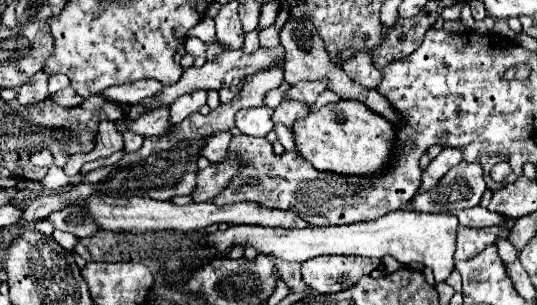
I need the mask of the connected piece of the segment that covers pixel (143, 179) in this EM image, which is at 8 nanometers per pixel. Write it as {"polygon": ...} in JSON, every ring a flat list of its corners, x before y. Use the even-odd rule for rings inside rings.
{"polygon":[[274,65,270,69,264,69,256,75,248,75,242,83,242,91,230,101,222,103,220,107,212,109,208,115,200,115,198,111,184,119,184,123,178,123,176,127,168,129,160,137,148,137,144,139,144,145,138,151,126,153,118,163,106,165,100,169,94,169,84,175,84,179,74,185,66,193,54,193,54,195,38,195,30,205,24,207,24,219,26,221,40,221,46,219,50,213,58,211,64,207,64,203,72,203,74,199,88,199,92,195,96,197,150,197,158,201,168,201,174,195,190,195,196,187,196,159,200,157,200,147,204,145,206,137,216,133,216,131,228,131,234,127,234,115,240,109,250,109,250,107,260,107,264,105,264,95,284,81,284,69,280,65]]}

